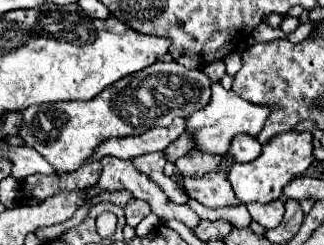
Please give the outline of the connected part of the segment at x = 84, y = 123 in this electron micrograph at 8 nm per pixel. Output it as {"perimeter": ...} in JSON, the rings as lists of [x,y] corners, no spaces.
{"perimeter":[[[153,63],[133,75],[119,79],[113,87],[107,87],[99,97],[91,101],[59,101],[59,105],[31,105],[31,109],[23,111],[23,123],[19,127],[19,137],[23,139],[25,147],[33,147],[39,151],[55,169],[57,175],[77,171],[85,161],[91,159],[91,151],[95,151],[103,141],[111,137],[129,137],[145,133],[153,127],[171,125],[173,117],[187,117],[203,105],[207,105],[211,97],[211,81],[201,69],[185,69],[179,63]]]}

